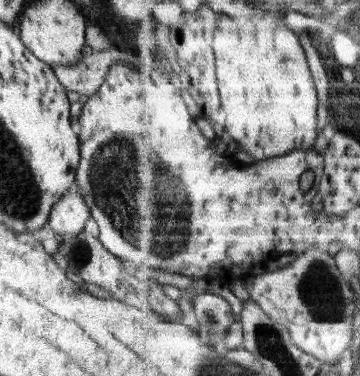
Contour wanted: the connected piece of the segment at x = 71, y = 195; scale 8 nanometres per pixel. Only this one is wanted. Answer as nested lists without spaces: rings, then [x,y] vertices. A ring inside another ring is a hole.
[[[75,183],[69,187],[68,193],[63,195],[56,205],[52,206],[52,211],[49,213],[49,224],[51,228],[63,237],[73,237],[80,231],[84,230],[86,221],[91,217],[90,208],[86,205],[83,195],[78,195],[78,187]]]

